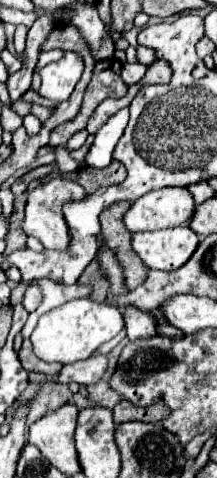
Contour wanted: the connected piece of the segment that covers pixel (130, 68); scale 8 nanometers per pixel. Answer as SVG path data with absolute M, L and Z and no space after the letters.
M125 63L122 66L122 79L128 85L139 82L146 73L147 66L140 63Z

